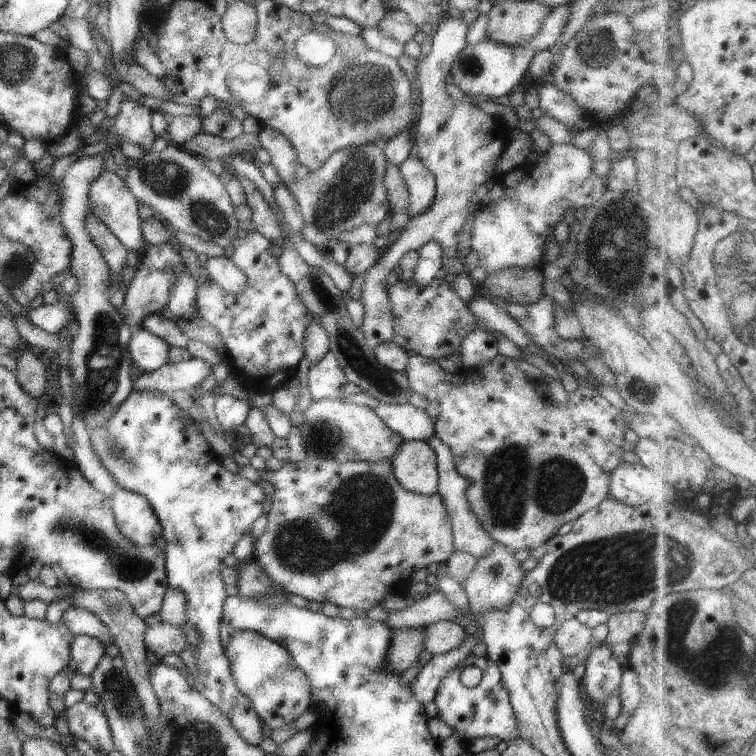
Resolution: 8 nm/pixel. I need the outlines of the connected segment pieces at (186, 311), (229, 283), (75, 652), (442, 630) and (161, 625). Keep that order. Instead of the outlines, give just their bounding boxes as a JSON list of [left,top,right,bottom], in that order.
[[167,267,201,320],[204,255,246,296],[70,635,106,676],[424,620,468,655],[144,622,190,660]]

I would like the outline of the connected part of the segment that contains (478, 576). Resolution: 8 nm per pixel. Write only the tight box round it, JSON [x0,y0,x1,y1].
[462,542,528,616]

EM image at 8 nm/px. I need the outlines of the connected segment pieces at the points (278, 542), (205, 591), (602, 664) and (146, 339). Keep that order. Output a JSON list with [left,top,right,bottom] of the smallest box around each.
[[254,456,455,610],[89,389,266,745],[581,644,624,708],[128,327,169,372]]

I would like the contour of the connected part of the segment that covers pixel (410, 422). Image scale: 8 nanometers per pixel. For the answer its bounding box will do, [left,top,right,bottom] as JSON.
[350,392,435,441]

